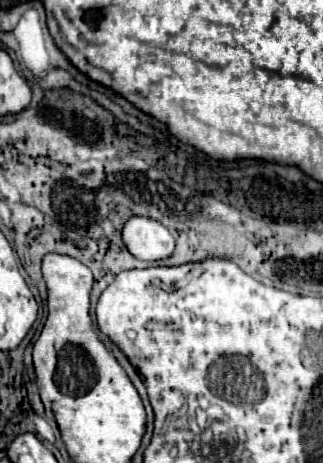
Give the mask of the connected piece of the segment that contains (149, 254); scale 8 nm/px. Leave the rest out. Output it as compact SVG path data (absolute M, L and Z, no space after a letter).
M131 216L123 226L123 244L139 260L163 260L173 248L175 240L171 232L157 220L147 216Z

